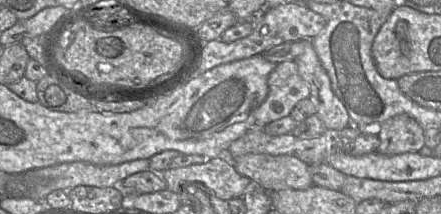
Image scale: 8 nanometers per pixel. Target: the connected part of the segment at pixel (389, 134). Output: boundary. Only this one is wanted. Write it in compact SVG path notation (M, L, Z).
M407 114L389 118L373 132L380 141L377 151L384 155L418 152L425 145L425 130Z

